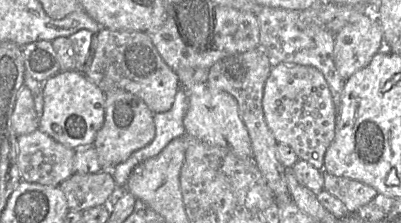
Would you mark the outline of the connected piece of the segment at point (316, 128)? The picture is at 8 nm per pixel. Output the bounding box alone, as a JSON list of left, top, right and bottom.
[262,63,337,170]

